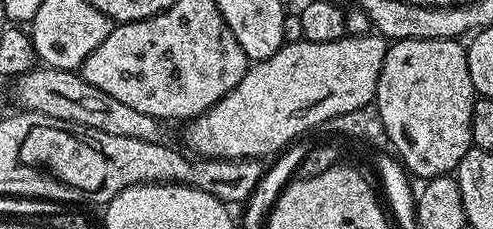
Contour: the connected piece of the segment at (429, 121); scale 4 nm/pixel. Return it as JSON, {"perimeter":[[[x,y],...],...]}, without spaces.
{"perimeter":[[[405,39],[388,44],[385,63],[377,79],[373,104],[380,112],[385,131],[388,133],[390,148],[396,149],[394,152],[402,168],[406,171],[408,169],[412,178],[446,177],[458,170],[461,159],[465,159],[465,155],[473,147],[471,124],[476,100],[473,79],[469,79],[467,51],[458,40]]]}

